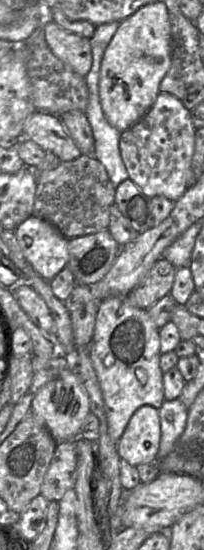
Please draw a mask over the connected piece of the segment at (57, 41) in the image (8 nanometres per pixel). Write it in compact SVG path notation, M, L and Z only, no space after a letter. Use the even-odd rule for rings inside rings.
M54 22L45 24L42 31L57 58L83 77L89 73L93 57L88 38L68 33Z

